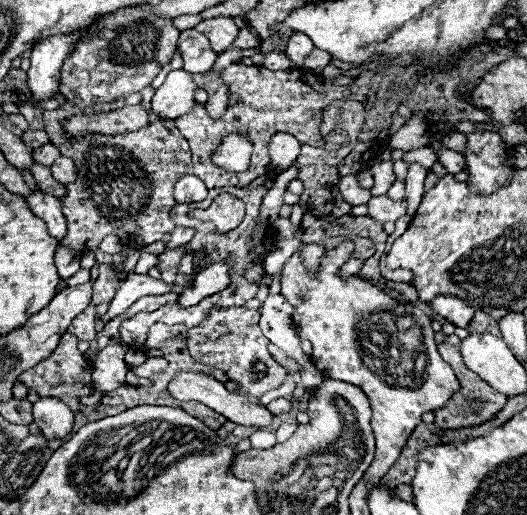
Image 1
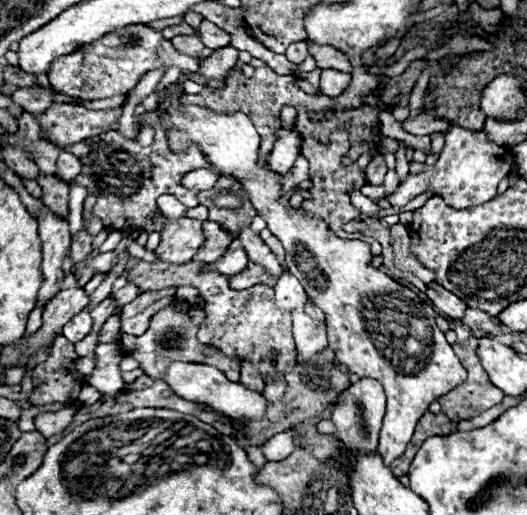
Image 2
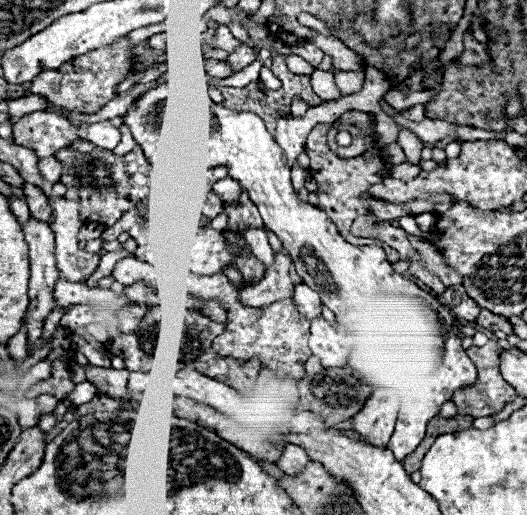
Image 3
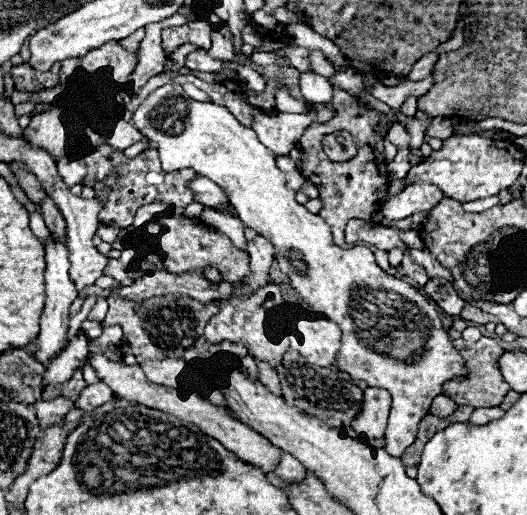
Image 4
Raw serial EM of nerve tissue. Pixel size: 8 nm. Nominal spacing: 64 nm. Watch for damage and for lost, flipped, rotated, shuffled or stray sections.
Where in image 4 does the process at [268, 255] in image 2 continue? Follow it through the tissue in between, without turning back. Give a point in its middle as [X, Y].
[231, 227]

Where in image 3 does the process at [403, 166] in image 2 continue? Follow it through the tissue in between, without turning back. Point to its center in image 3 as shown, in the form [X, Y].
[413, 146]

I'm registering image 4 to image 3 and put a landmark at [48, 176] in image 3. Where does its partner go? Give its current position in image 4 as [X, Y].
[64, 179]

